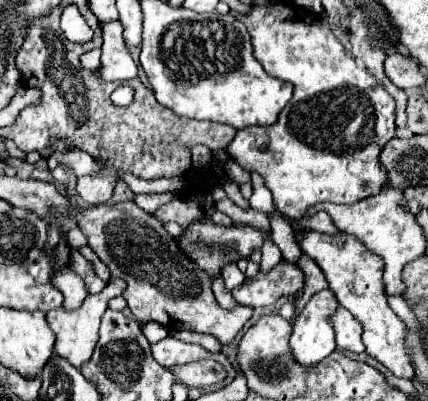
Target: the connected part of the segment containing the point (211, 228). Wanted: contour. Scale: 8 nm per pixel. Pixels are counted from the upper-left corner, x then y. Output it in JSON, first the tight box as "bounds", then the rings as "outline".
{"bounds":[178,218,268,276],"outline":[[[210,218],[198,220],[192,226],[186,228],[186,236],[178,242],[180,250],[190,256],[202,270],[206,270],[210,276],[214,276],[214,272],[220,272],[224,264],[250,256],[250,252],[254,248],[260,248],[264,238],[268,238],[268,232],[260,232],[254,230],[250,226],[232,226],[232,228],[224,228],[224,226],[216,226]]]}

